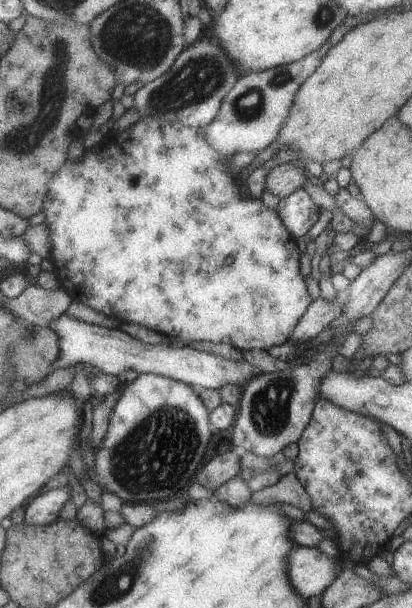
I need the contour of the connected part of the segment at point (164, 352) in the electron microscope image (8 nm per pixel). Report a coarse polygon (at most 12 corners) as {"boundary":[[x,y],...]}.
{"boundary":[[63,313],[57,368],[128,368],[217,389],[263,373],[184,344],[152,345]]}

